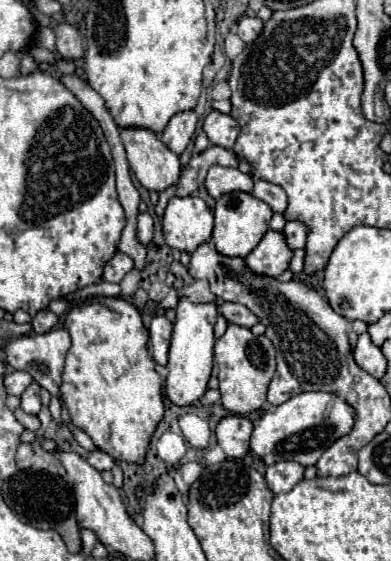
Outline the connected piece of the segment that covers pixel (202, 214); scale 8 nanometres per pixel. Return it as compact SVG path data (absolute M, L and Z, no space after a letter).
M200 197L170 199L162 217L164 239L172 249L192 255L200 243L212 239L214 213Z

